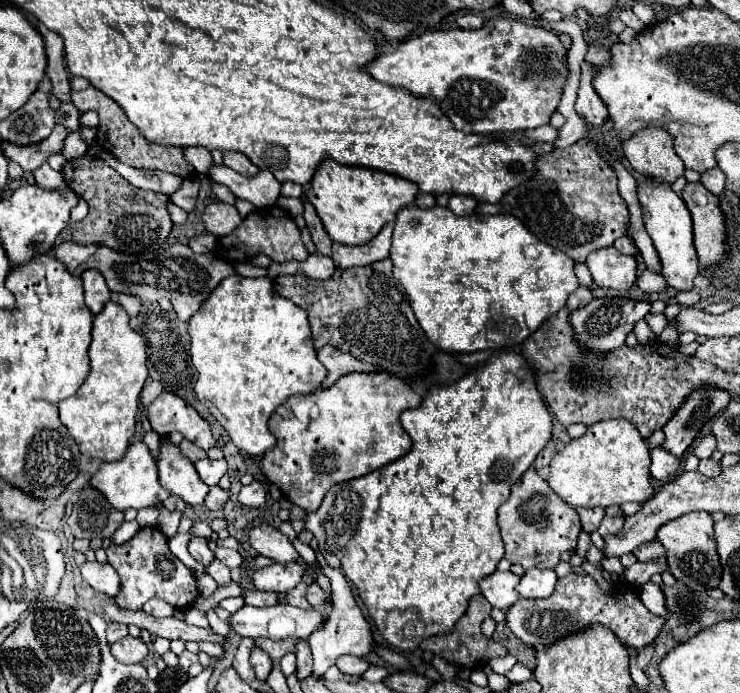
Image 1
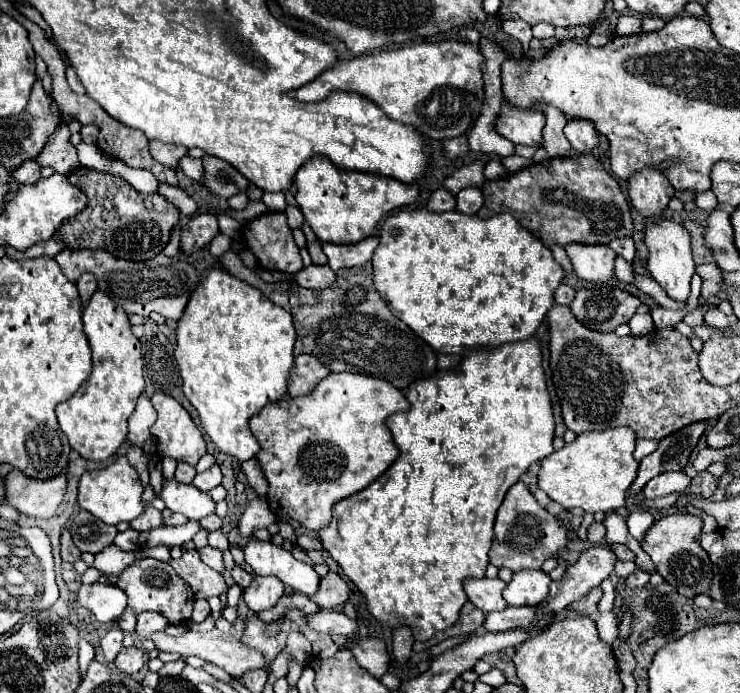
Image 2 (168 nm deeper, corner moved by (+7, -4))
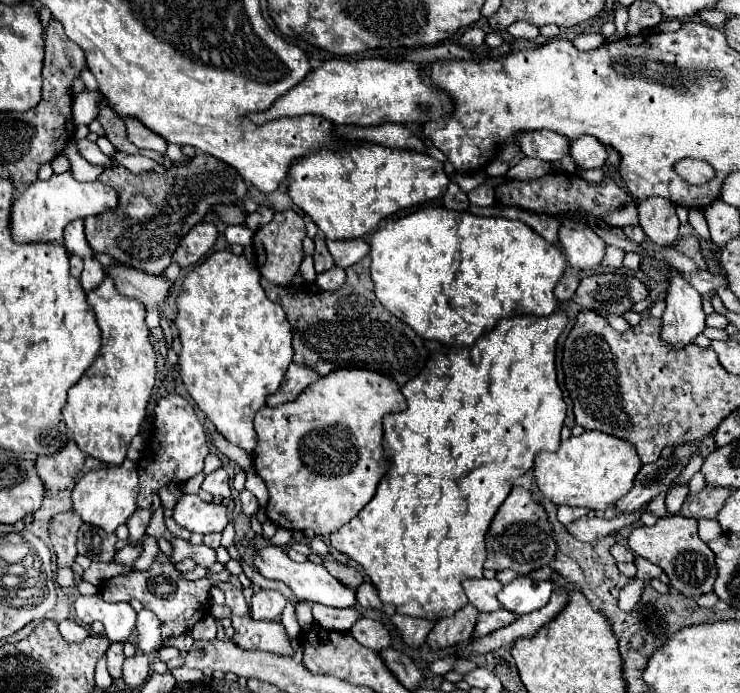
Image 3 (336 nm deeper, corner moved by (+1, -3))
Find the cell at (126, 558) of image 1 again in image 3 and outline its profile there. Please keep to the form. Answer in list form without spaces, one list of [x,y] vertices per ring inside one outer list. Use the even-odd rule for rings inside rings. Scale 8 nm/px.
[[[155,561],[151,565],[149,571],[131,571],[127,575],[117,575],[111,577],[109,581],[105,581],[103,585],[103,599],[107,603],[115,603],[115,601],[131,601],[137,599],[143,603],[145,609],[153,611],[159,621],[161,621],[161,635],[163,639],[171,639],[171,637],[179,637],[185,635],[187,631],[193,629],[193,625],[197,621],[201,621],[207,613],[209,613],[209,591],[217,582],[228,582],[231,574],[226,569],[219,573],[207,575],[197,581],[187,581],[177,569],[175,565],[167,563],[159,563]]]

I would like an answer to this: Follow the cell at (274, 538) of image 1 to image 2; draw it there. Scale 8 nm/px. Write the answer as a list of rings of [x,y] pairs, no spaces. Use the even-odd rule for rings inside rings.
[[[257,538],[249,540],[243,548],[245,562],[253,568],[257,576],[277,576],[285,586],[301,592],[305,596],[315,594],[319,586],[319,576],[311,564],[303,564],[293,558],[293,554],[273,542],[261,542]]]

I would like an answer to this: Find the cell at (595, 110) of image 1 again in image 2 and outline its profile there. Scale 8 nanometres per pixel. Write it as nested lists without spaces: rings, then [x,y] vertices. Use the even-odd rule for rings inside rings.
[[[573,118],[565,126],[565,136],[577,152],[591,152],[597,146],[597,130],[591,120]]]

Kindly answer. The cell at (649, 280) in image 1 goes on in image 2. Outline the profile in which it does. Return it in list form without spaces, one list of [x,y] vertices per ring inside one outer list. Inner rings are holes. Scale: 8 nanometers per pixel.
[[[617,256],[617,260],[615,260],[615,278],[621,280],[621,282],[625,282],[625,284],[633,284],[633,280],[635,280],[633,264],[627,262],[627,260],[623,260],[621,256]]]

